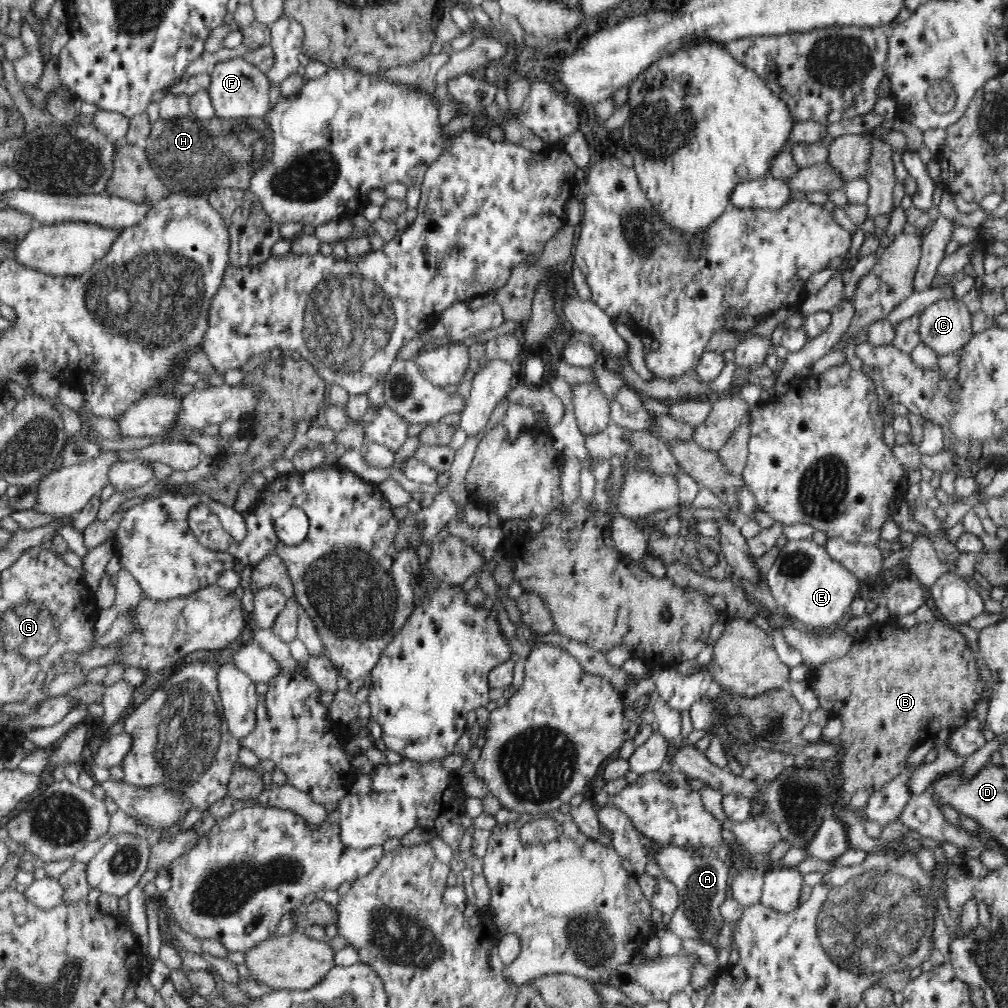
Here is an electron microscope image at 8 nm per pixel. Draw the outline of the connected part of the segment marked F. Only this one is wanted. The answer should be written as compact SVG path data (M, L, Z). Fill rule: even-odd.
M236 58L215 64L210 72L208 94L214 105L215 116L225 120L241 122L250 117L262 118L269 110L270 82L267 74L248 63L244 58Z

